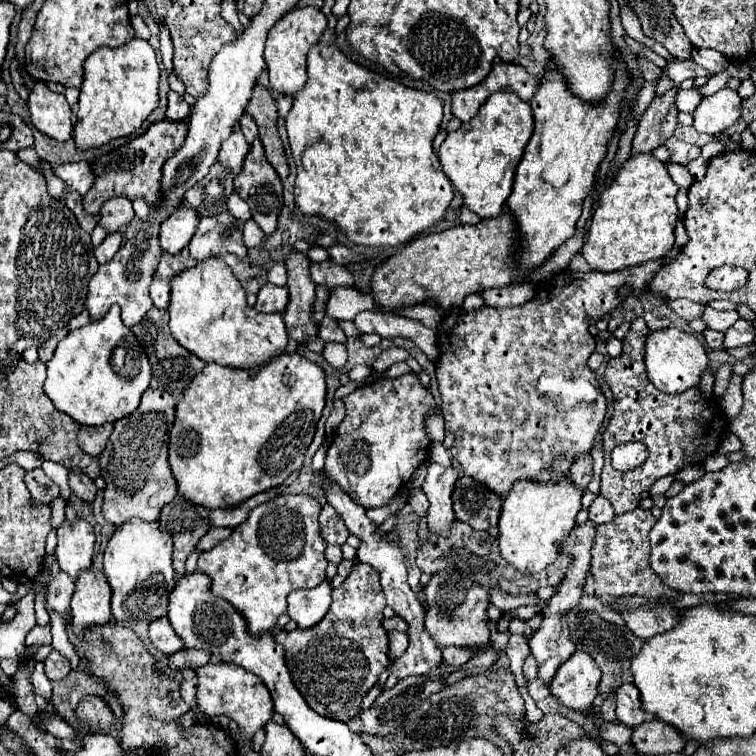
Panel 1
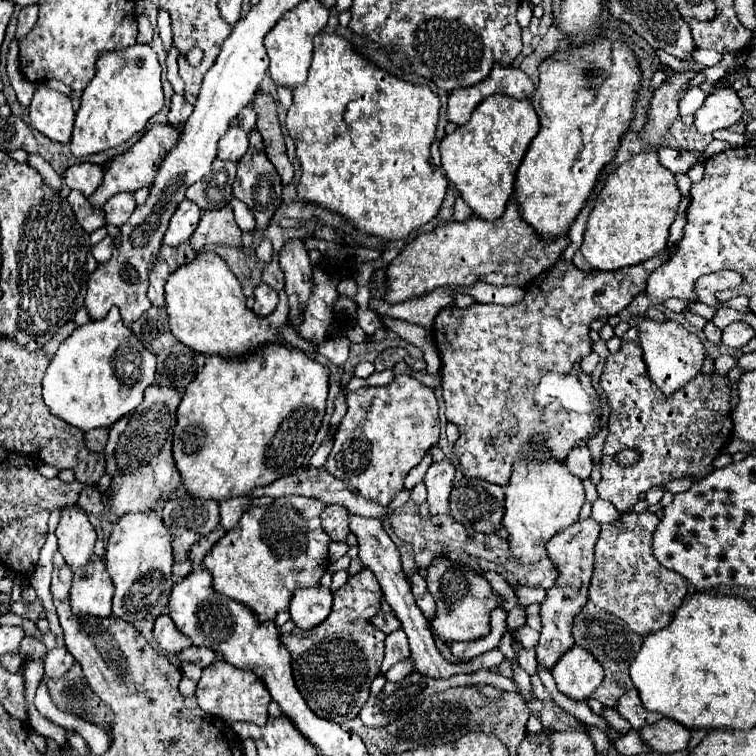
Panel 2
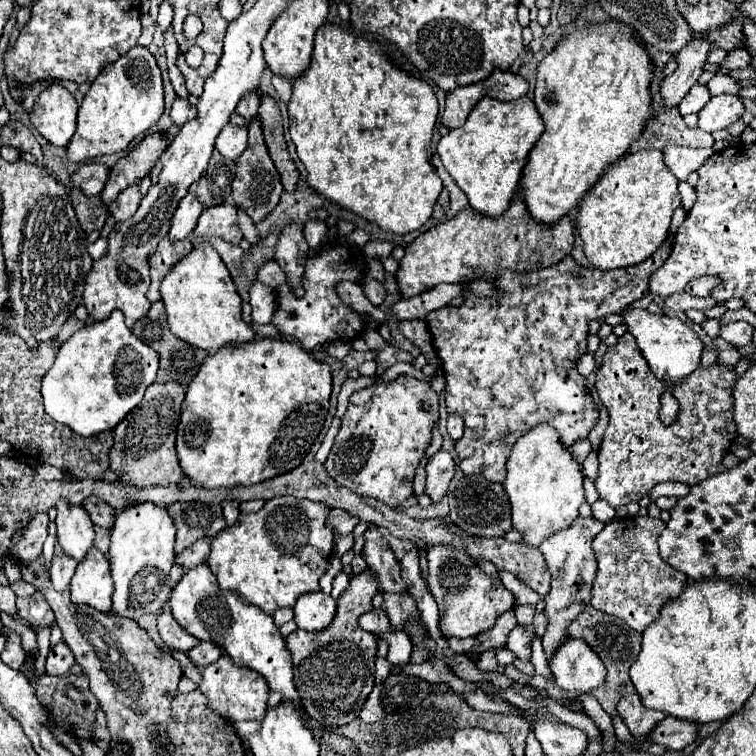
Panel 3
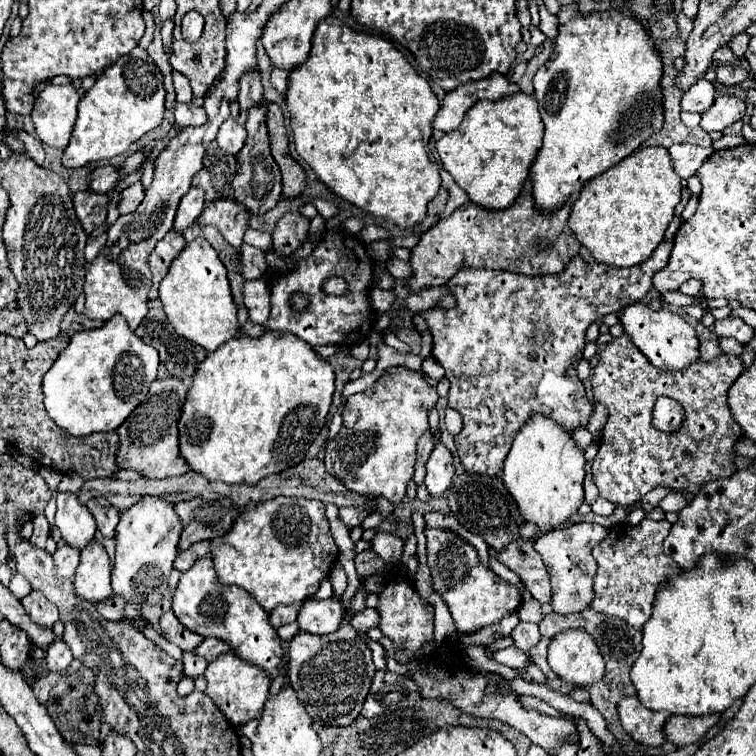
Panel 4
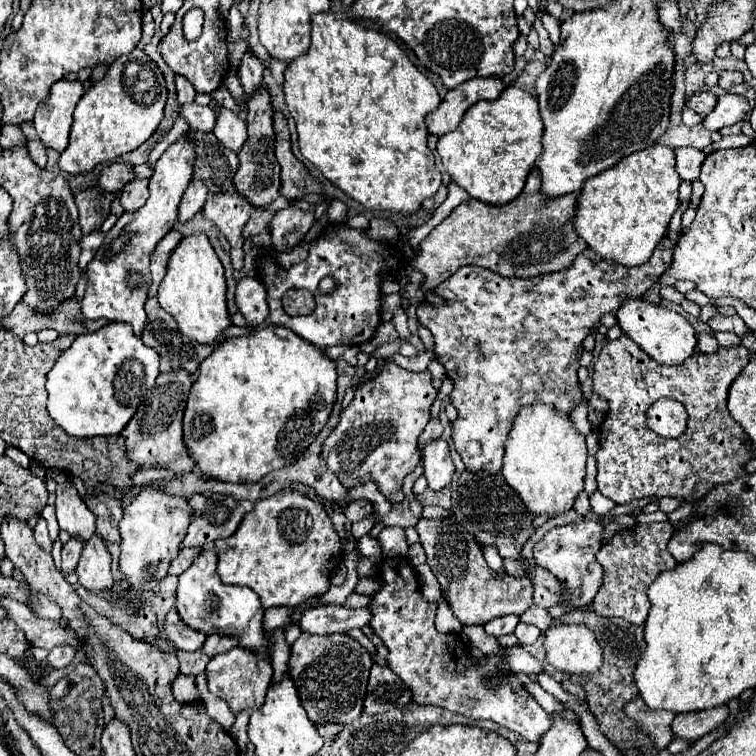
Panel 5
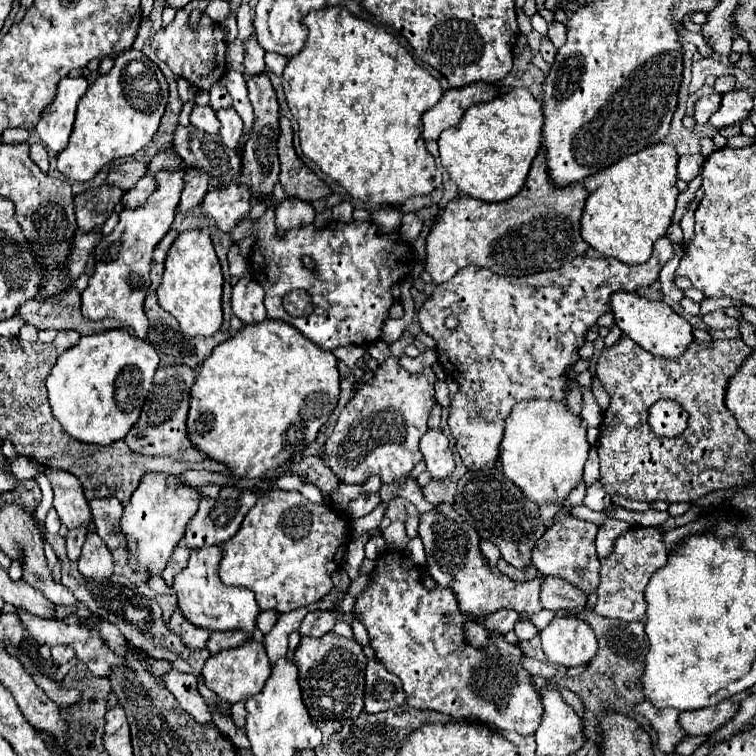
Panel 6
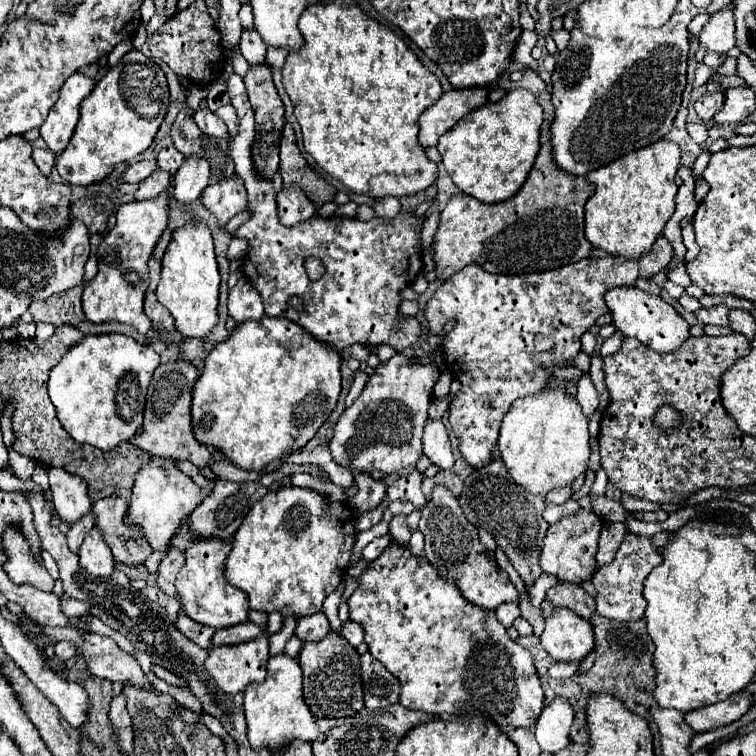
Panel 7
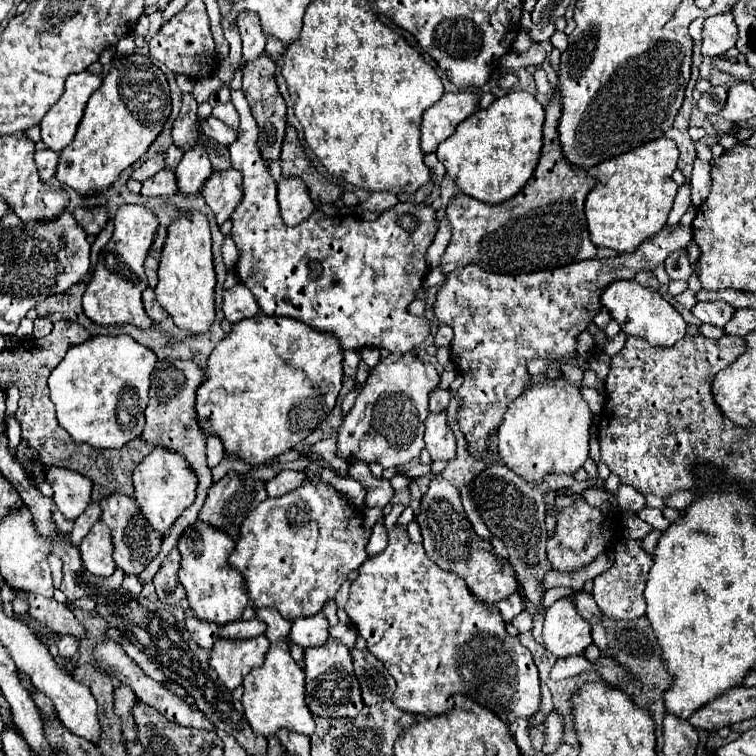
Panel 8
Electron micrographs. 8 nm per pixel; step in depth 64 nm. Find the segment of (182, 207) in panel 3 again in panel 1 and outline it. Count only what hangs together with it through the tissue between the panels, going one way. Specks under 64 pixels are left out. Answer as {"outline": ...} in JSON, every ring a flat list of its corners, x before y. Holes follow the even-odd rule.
{"outline":[[178,208,174,214,170,214,170,218,166,218,166,222,160,226,162,252,178,254,182,248,186,248,196,230,196,224,198,216,192,208]]}

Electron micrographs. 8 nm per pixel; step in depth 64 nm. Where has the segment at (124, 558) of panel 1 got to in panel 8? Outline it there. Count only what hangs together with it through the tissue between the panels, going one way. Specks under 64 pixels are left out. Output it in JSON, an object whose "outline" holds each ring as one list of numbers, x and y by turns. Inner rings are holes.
{"outline":[[156,448,152,450,134,470,134,500,142,516,154,528,154,532,162,534,162,538,170,532,178,516,194,502,196,498,198,478,190,470,188,462,170,450]]}

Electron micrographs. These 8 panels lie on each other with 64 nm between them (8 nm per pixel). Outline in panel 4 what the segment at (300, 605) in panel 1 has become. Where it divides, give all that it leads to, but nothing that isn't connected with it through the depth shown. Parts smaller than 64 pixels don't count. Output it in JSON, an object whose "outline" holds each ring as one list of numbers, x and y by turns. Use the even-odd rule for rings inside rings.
{"outline":[[306,598,298,612,298,626,310,634,330,634,338,628,344,616,344,606,336,598,316,600]]}

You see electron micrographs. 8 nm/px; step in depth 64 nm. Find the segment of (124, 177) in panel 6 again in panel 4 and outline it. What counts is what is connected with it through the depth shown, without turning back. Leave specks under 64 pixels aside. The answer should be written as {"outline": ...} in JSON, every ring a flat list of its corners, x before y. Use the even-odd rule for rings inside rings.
{"outline":[[98,166,88,174,88,190,96,194,108,194,118,182,118,168]]}

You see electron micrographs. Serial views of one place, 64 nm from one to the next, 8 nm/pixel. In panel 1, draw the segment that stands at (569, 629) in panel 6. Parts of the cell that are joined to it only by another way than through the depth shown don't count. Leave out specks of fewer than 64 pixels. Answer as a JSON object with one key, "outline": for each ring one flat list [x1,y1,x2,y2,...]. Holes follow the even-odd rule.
{"outline":[[576,652,558,668,550,682,550,694,568,710,586,714,598,696,600,668,586,652]]}

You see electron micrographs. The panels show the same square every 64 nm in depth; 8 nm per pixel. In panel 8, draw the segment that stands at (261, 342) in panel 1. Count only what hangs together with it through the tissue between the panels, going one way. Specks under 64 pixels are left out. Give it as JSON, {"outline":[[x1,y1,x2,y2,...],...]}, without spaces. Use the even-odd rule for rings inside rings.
{"outline":[[202,212,190,216,180,216,168,226,168,238,162,248,160,268,158,268,158,286,156,300,172,316,174,324,188,334,208,332,216,314,214,314,214,286,216,272,212,260,212,242,210,226]]}

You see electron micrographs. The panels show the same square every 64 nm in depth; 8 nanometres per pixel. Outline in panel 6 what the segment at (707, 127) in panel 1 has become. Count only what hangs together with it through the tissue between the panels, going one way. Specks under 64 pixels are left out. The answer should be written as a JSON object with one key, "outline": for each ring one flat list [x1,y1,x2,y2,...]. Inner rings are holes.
{"outline":[[732,90,728,94,722,96,722,104,720,108,710,116,708,124,716,130,730,126,730,124,738,124,742,120,748,118,752,110,752,96,746,90]]}

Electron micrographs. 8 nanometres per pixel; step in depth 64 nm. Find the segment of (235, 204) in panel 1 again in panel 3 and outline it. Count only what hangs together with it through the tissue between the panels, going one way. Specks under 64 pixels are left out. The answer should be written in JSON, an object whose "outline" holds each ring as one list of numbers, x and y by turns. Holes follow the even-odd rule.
{"outline":[[238,206,238,226,240,226,240,230,242,230,244,238,246,238,250,244,258,242,258,232,256,232,256,226,254,226,252,218,246,214,246,210,242,210,240,206]]}

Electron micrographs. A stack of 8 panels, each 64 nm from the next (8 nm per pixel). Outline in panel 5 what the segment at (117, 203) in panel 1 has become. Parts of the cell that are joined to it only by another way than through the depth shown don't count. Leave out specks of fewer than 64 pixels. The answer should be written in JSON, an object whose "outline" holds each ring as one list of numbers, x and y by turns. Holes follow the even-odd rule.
{"outline":[[132,180,122,188,120,202,126,212,138,210,148,198,148,180]]}

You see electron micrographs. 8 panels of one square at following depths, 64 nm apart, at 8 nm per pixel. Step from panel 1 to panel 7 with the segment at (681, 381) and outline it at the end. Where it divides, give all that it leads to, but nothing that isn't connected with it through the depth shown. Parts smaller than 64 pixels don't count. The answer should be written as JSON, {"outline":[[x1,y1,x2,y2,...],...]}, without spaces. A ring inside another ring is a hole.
{"outline":[[612,288,606,294,606,304,612,312,614,326,624,336,638,338,644,346,650,346,654,352,670,354,670,352,678,350,678,346,682,346,682,342,686,342,686,336,690,336,688,322,670,304,666,304,660,296,642,292,638,288],[662,406,654,414,654,424,662,430,674,430,682,426,682,416,678,414,678,410,674,410,674,406]]}

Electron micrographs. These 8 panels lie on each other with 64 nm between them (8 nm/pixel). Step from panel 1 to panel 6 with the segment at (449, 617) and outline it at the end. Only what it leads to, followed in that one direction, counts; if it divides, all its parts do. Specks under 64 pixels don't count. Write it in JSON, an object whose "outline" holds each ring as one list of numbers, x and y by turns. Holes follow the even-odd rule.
{"outline":[[438,504,434,510,422,514,418,534,424,542,428,572,442,588,450,588,456,594,460,614,478,620,502,608,516,610,518,614,534,614,542,610,538,600,540,578,534,578,530,582,514,582,512,578,498,576,494,570,490,570,486,558,478,548,478,532,472,526,462,524,460,516,450,504]]}

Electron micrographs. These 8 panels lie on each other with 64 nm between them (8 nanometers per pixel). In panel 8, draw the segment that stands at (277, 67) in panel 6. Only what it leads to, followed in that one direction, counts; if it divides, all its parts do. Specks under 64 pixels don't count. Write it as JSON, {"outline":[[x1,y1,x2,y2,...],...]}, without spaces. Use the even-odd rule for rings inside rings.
{"outline":[[268,38,266,54,268,54,274,62,278,62,278,58,282,58,284,52,286,52,286,46,284,46,280,40,276,40,276,38]]}

